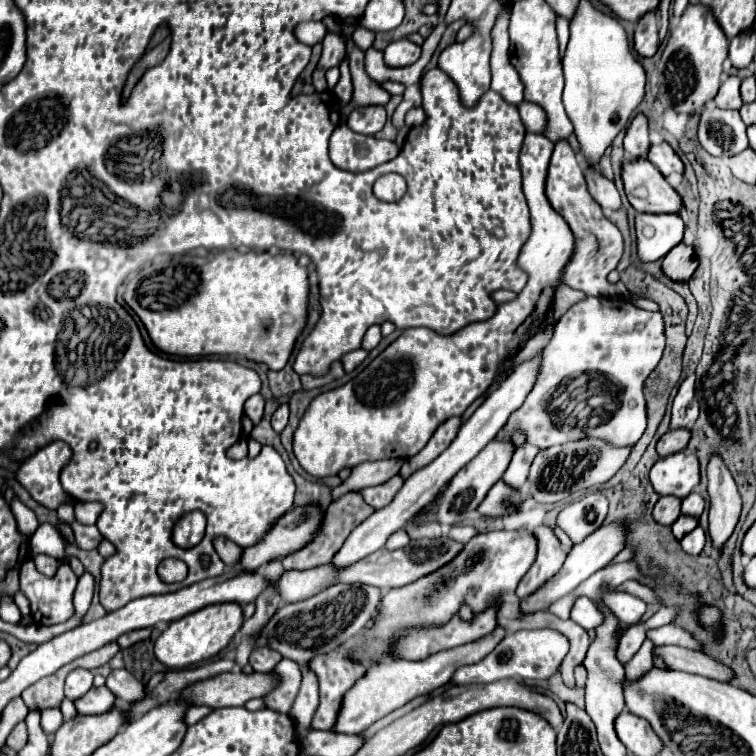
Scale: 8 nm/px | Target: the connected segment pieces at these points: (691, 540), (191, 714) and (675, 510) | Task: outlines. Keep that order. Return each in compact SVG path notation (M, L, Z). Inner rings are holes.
M698 526L698 528L692 530L690 534L686 534L686 536L680 540L680 544L682 544L684 552L688 552L688 554L692 554L692 556L698 556L698 554L702 552L702 548L704 548L704 540L706 540L704 530Z
M192 706L192 708L188 708L186 714L184 714L184 724L186 724L186 726L192 726L192 724L196 724L198 720L202 720L204 716L208 716L210 712L212 712L212 710L206 708L206 706Z
M662 496L654 506L654 520L664 526L674 524L674 520L680 516L680 504L682 500L676 496Z

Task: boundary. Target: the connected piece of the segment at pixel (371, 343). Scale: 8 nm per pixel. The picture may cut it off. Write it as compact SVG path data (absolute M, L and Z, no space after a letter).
M372 326L366 334L364 334L364 338L362 338L362 348L364 350L372 350L378 342L380 342L380 326Z

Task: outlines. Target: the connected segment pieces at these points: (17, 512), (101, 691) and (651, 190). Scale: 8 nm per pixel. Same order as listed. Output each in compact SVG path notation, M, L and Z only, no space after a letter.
M16 496L12 499L12 512L14 512L14 518L16 518L18 532L24 534L24 536L32 536L38 528L38 520L36 520L34 512L30 508L26 508L22 502L18 502Z
M102 686L102 688L92 688L92 692L74 700L74 706L78 714L102 714L108 708L112 708L114 702L116 698L112 696L112 692L108 692L108 688Z
M638 158L622 164L622 182L628 202L636 212L672 214L680 212L680 196L666 182L656 166L648 158Z

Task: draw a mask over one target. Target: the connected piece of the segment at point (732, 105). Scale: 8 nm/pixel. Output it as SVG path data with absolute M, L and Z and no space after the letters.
M728 76L728 78L722 82L722 86L720 86L720 90L718 90L716 98L714 98L714 104L716 104L718 108L740 110L742 98L740 98L740 78L738 78L738 76Z

